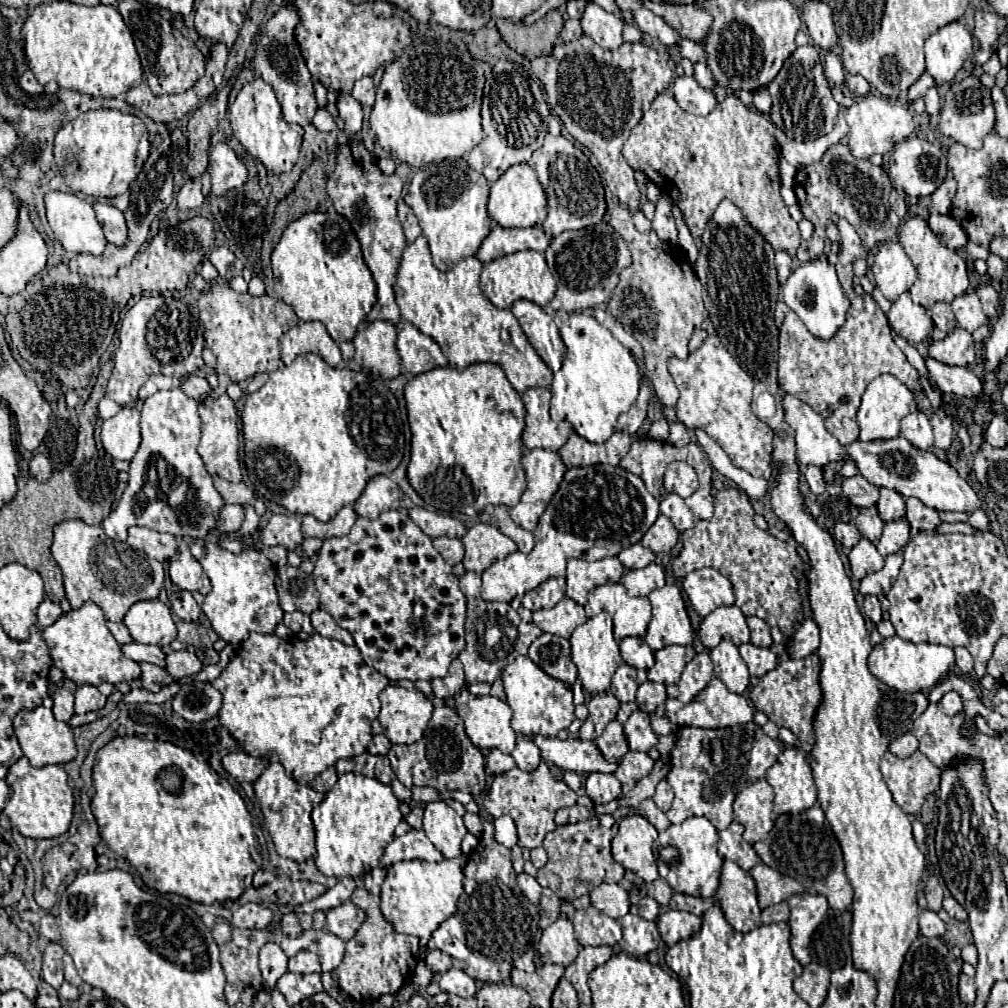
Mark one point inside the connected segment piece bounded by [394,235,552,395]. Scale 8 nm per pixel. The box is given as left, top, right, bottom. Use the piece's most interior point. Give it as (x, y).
(449, 307)

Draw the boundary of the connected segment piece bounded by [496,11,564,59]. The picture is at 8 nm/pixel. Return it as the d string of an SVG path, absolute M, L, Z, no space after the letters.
M548 11L546 17L538 19L530 27L516 25L510 19L498 19L496 25L510 49L524 55L526 59L536 59L540 55L552 53L552 47L564 25L564 19L558 11Z

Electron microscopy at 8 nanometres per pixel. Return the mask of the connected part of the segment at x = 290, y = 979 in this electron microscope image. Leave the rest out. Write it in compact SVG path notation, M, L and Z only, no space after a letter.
M284 973L278 983L276 983L276 991L280 991L288 1003L288 1007L294 1007L296 1003L300 1003L302 999L320 993L322 981L318 973L310 973L310 975L298 975L298 973Z

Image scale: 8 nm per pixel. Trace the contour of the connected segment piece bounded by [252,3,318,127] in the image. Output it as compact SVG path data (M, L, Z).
M286 3L284 7L280 7L264 25L264 33L258 35L256 39L256 49L254 49L254 57L252 57L252 65L254 71L268 83L268 85L282 85L276 93L280 105L282 105L282 115L286 119L286 123L296 123L296 125L310 125L318 105L316 105L316 97L314 97L314 83L312 83L312 75L306 67L306 61L300 53L300 45L294 37L294 29L298 27L300 17L298 11L292 3Z

